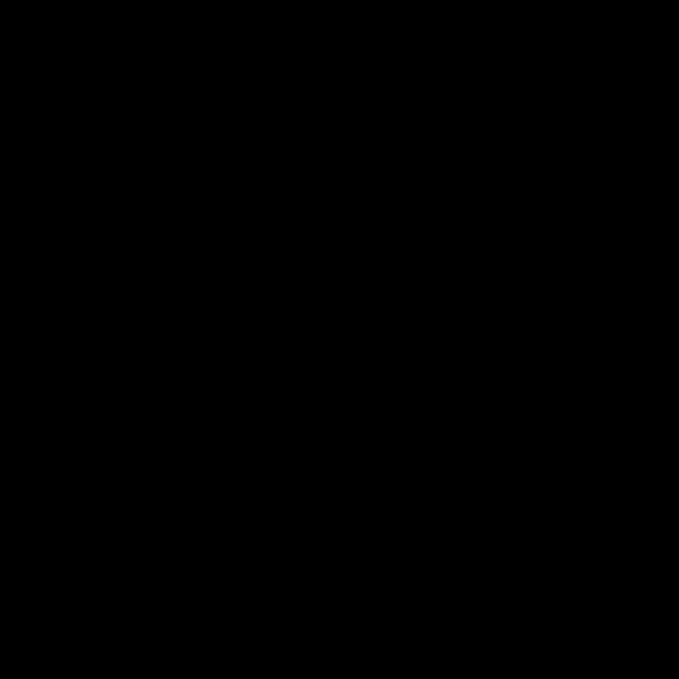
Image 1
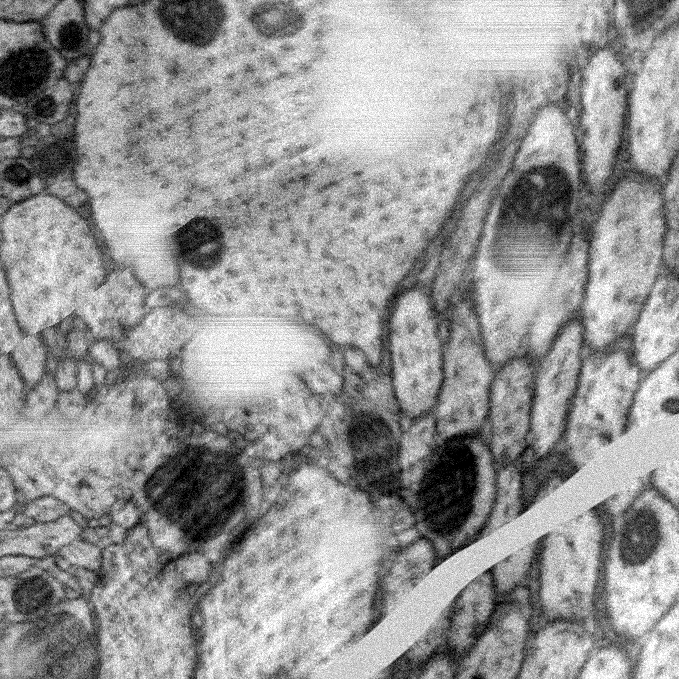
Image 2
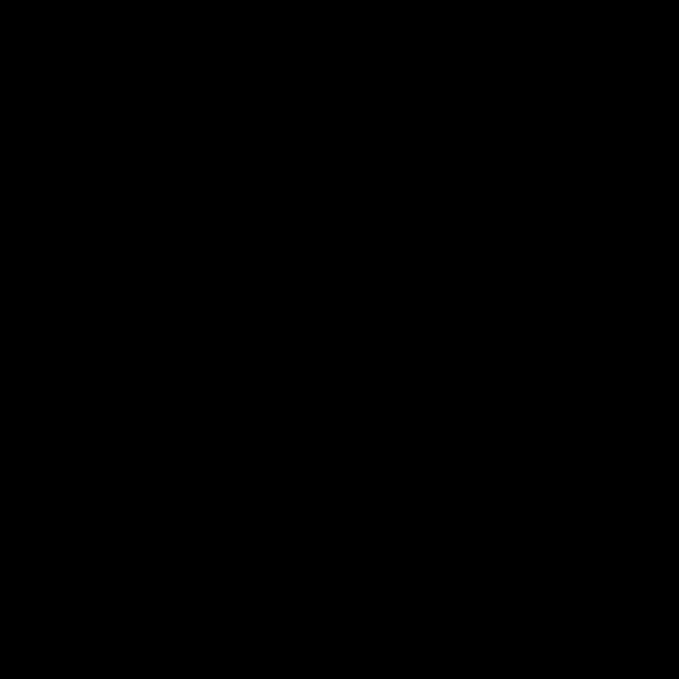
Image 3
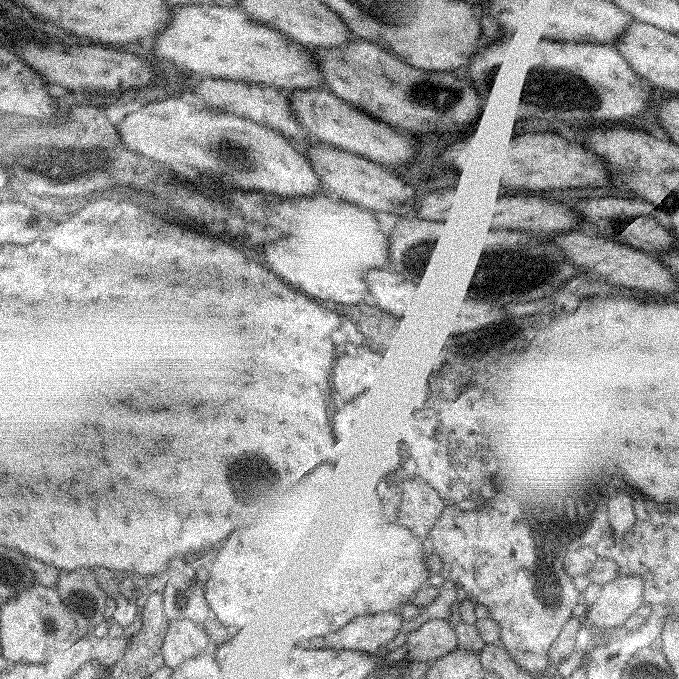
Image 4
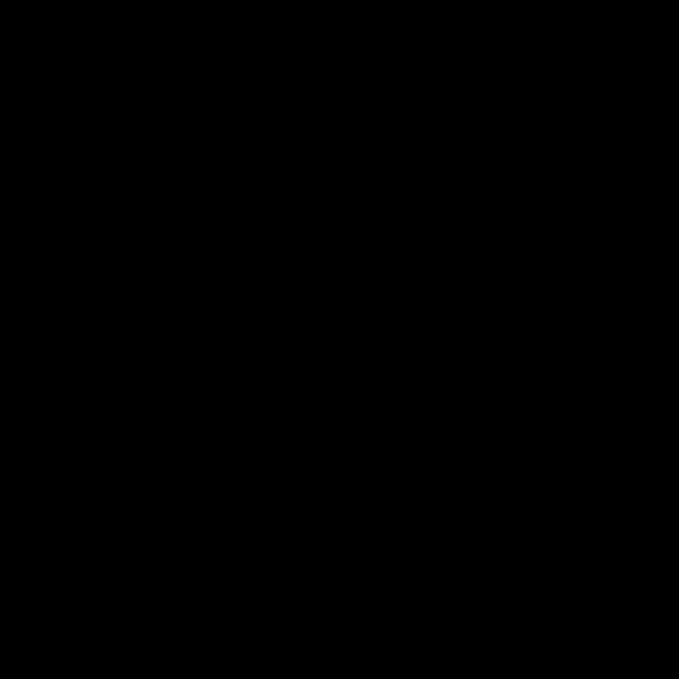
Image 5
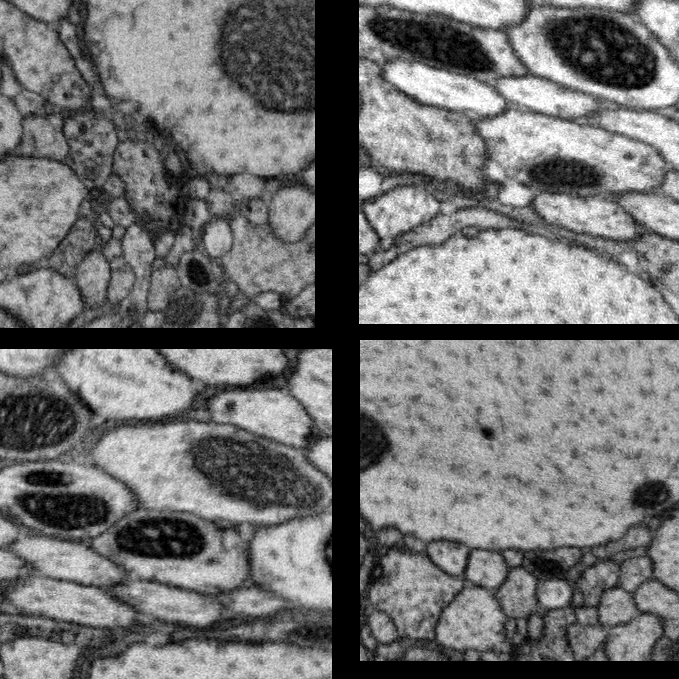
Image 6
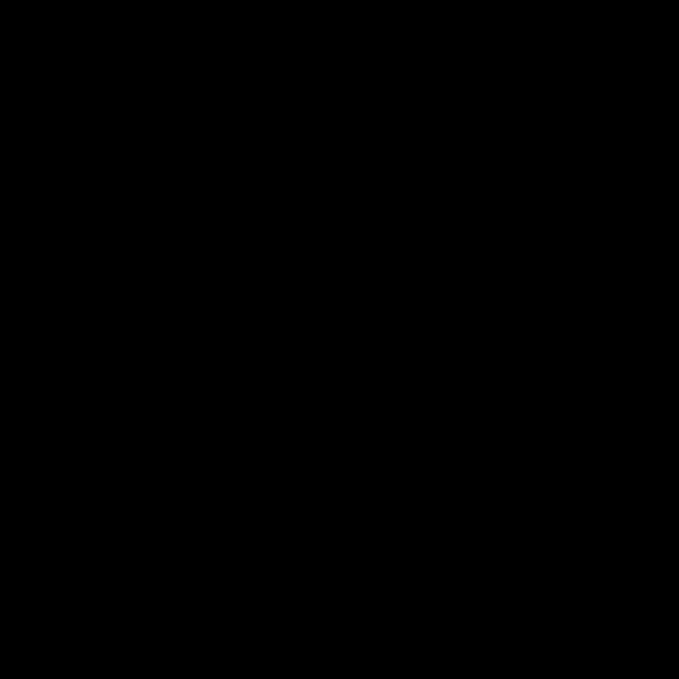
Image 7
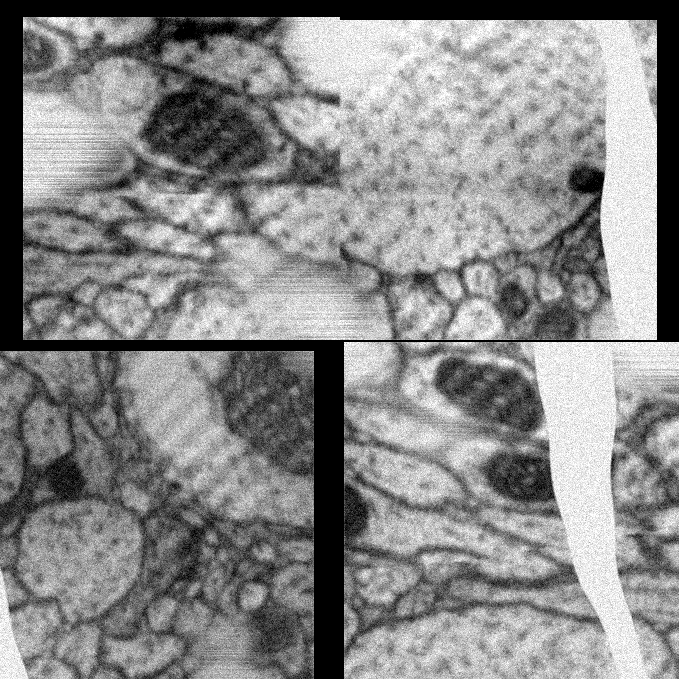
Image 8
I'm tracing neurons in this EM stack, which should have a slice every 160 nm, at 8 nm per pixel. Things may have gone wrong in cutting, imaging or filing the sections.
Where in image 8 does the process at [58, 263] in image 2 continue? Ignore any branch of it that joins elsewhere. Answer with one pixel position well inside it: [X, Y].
[87, 554]

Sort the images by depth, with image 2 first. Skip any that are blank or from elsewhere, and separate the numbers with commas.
2, 4, 6, 8

